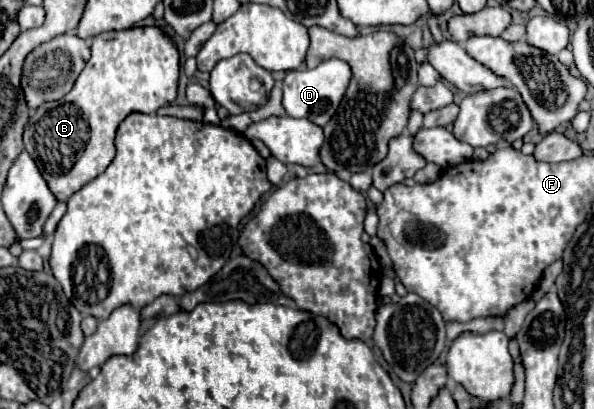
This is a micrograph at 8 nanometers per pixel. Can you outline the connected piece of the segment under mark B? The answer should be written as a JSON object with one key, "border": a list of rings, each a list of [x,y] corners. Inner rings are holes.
{"border":[[[156,26],[128,28],[128,30],[120,30],[120,32],[102,32],[102,34],[98,34],[98,36],[92,40],[92,58],[86,62],[84,70],[80,72],[80,76],[78,76],[74,88],[72,88],[64,98],[60,98],[58,102],[46,102],[46,104],[42,104],[36,112],[32,112],[32,114],[30,114],[28,128],[24,130],[24,146],[26,146],[26,150],[28,150],[28,154],[32,156],[32,160],[36,160],[36,166],[40,168],[40,174],[44,176],[48,188],[52,188],[52,194],[56,196],[58,202],[66,202],[76,190],[80,190],[84,184],[88,184],[90,180],[94,180],[98,174],[102,174],[102,172],[108,168],[108,164],[112,162],[114,152],[116,152],[116,148],[114,148],[116,128],[118,128],[118,124],[120,124],[128,114],[132,114],[132,112],[152,114],[152,112],[156,112],[158,108],[162,108],[162,106],[174,102],[174,98],[176,98],[176,88],[178,88],[178,72],[180,72],[178,50],[176,50],[176,46],[172,44],[172,40],[170,40],[160,28],[156,28]]]}

